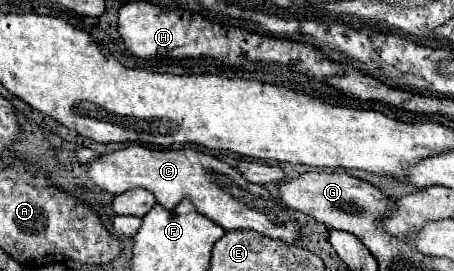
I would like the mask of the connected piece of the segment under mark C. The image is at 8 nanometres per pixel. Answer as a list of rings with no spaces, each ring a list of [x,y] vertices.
[[[131,144],[129,148],[121,148],[113,154],[99,154],[95,160],[87,162],[87,178],[99,190],[113,196],[135,188],[145,188],[153,192],[157,204],[167,210],[175,208],[183,198],[189,198],[199,214],[205,214],[225,230],[247,228],[287,244],[293,244],[299,238],[297,222],[279,198],[273,198],[269,190],[259,184],[245,182],[239,170],[199,150],[151,150],[143,144]]]

